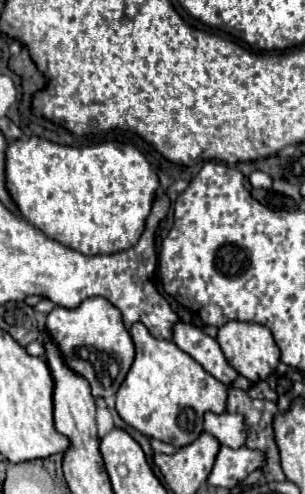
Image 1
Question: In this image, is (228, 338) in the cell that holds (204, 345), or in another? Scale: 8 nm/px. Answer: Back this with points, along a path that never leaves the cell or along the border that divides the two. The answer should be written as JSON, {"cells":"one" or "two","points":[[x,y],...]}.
{"cells":"two","points":[[216,338],[225,355],[225,360],[240,375]]}

